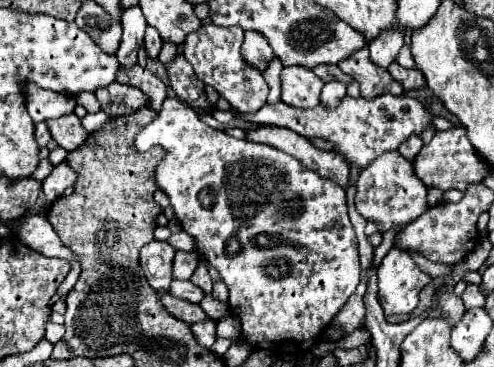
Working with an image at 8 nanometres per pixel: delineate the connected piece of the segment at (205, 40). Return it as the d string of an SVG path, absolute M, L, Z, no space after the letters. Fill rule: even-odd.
M209 24L209 26L201 26L197 32L185 38L183 56L187 58L187 62L191 62L199 80L215 88L219 96L225 98L237 114L255 114L255 110L259 110L267 102L269 86L263 74L259 74L259 70L243 62L241 44L243 44L243 30L239 26L223 28Z

